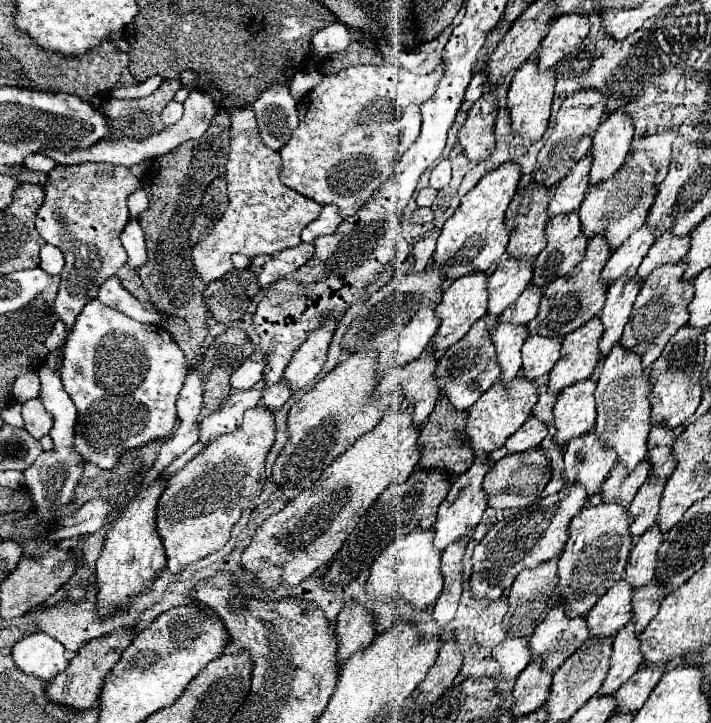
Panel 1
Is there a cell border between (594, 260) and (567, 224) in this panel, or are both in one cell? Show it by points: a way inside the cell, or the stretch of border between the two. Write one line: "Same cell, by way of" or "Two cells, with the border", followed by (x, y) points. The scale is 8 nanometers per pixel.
Two cells, with the border (545, 287), (548, 287), (552, 280), (560, 276), (566, 276), (568, 272), (572, 271), (574, 266), (580, 264), (584, 259), (590, 240)

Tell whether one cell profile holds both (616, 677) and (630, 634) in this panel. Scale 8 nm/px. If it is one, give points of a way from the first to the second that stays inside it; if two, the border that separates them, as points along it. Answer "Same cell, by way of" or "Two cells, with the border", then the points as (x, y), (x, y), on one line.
Same cell, by way of (622, 656)

